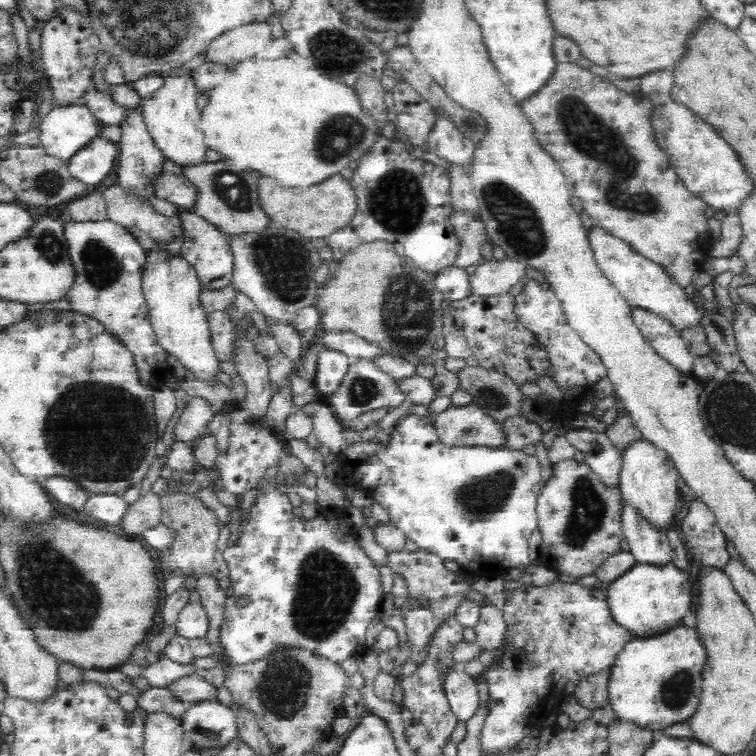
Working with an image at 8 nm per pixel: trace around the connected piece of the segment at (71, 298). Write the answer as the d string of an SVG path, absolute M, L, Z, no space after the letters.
M70 220L64 222L69 257L74 265L74 284L64 300L50 302L45 310L71 311L100 322L104 329L116 336L135 360L139 380L144 386L161 388L171 375L165 351L158 343L149 320L148 304L143 295L142 277L148 252L138 243L137 236L126 226L106 220Z

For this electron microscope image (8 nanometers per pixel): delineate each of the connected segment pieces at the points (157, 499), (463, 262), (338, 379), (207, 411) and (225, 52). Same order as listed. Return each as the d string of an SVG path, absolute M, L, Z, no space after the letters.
M148 492L128 505L122 520L122 528L130 535L143 534L146 530L158 526L161 522L163 508L161 505L162 494Z
M454 213L452 226L457 238L461 240L460 254L456 259L456 268L465 269L474 263L482 261L480 254L480 238L485 236L485 227L482 221L474 221L468 215Z
M324 346L317 356L317 374L313 382L319 390L320 399L324 401L341 386L351 360L344 353Z
M200 396L187 398L187 406L174 428L175 441L192 441L203 435L208 431L208 424L216 411L216 406Z
M254 23L226 31L214 39L205 52L205 60L216 65L227 65L251 57L265 48L271 40L270 27L266 23Z

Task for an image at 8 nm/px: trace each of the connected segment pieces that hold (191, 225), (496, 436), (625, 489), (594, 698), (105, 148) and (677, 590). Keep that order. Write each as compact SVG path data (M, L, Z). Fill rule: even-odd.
M184 213L183 227L185 237L181 246L181 256L196 271L196 278L204 290L218 290L231 283L233 279L234 255L231 242L223 232L194 213Z
M473 402L463 407L453 404L434 416L440 441L446 445L500 448L508 444L507 430L502 421L486 414Z
M640 441L628 446L622 460L618 487L625 506L636 510L638 516L646 519L655 529L665 532L674 528L674 518L682 502L676 483L679 472L673 459L663 449L656 448L650 442Z
M606 668L606 670L582 676L576 683L574 692L574 696L579 701L579 704L589 709L608 707L607 688L610 674L611 668Z
M98 135L69 160L69 173L85 185L96 186L112 172L116 156L116 143Z
M674 563L664 566L635 564L609 584L605 600L614 622L634 637L648 638L683 624L682 618L690 612L691 586L688 574Z

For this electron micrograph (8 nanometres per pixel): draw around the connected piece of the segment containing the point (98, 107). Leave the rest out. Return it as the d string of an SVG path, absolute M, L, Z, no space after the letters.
M90 89L83 96L82 103L86 105L93 116L105 126L122 126L127 121L127 116L134 109L126 109L122 104L114 102L110 94L100 90Z

